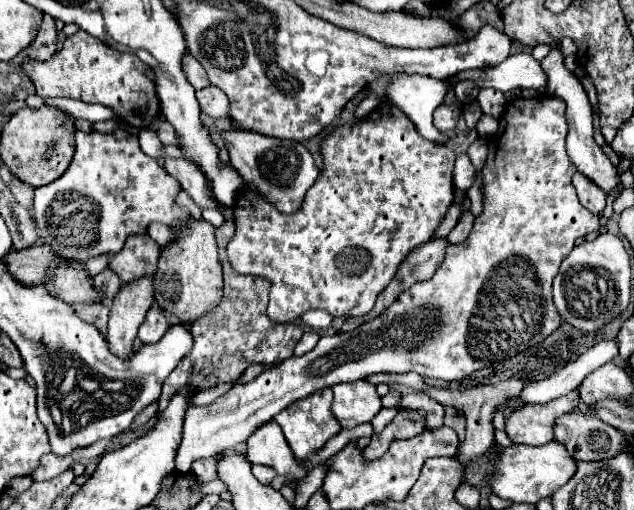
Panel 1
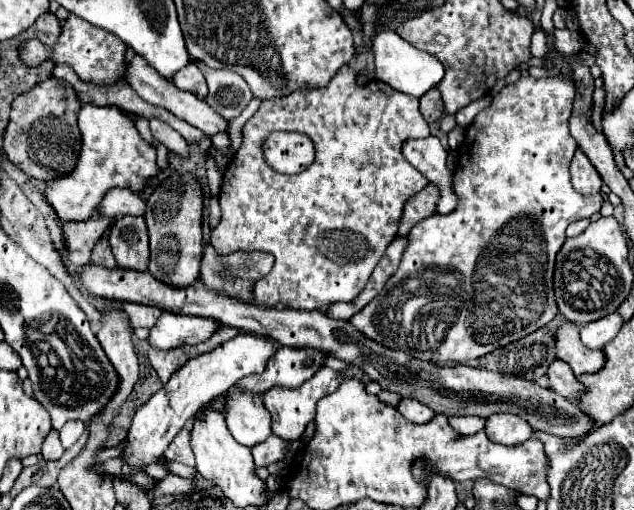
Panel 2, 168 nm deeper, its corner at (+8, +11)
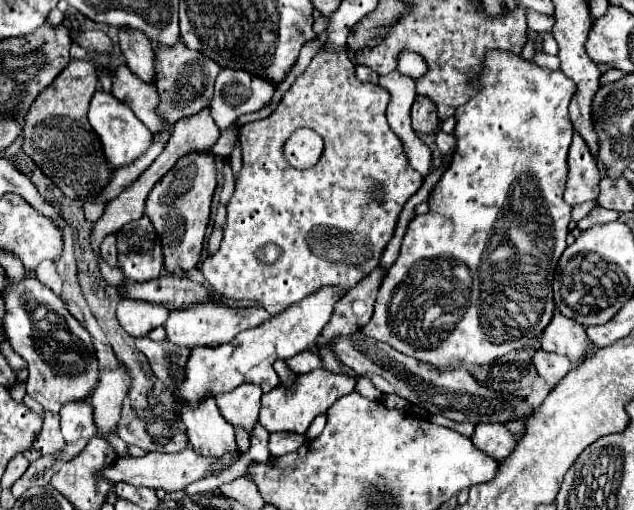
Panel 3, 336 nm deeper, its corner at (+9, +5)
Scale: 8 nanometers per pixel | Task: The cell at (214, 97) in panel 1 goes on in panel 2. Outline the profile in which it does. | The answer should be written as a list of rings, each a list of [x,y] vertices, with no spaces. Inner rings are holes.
[[[189,61],[189,65],[185,69],[181,69],[181,73],[177,73],[177,77],[173,77],[173,83],[179,89],[195,93],[199,99],[207,97],[207,83],[205,83],[203,73],[197,69],[195,61]]]

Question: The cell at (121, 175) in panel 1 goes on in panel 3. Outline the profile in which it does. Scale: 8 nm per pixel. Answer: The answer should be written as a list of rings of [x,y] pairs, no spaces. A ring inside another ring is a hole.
[[[98,89],[92,97],[92,103],[88,109],[88,119],[90,119],[92,129],[100,135],[104,155],[110,161],[110,167],[114,167],[114,169],[122,167],[124,163],[132,163],[132,159],[140,157],[142,151],[148,149],[148,143],[154,141],[154,135],[148,131],[148,127],[144,123],[140,123],[140,119],[134,115],[134,111],[126,103],[120,103],[120,99],[116,99],[112,93],[106,93],[102,89]]]

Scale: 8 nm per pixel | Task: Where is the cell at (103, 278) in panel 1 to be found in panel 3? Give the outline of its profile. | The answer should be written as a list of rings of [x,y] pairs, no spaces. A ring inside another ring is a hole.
[[[108,235],[108,237],[102,241],[102,245],[100,245],[100,257],[102,257],[108,265],[112,265],[112,267],[118,265],[118,263],[116,263],[116,235]]]

